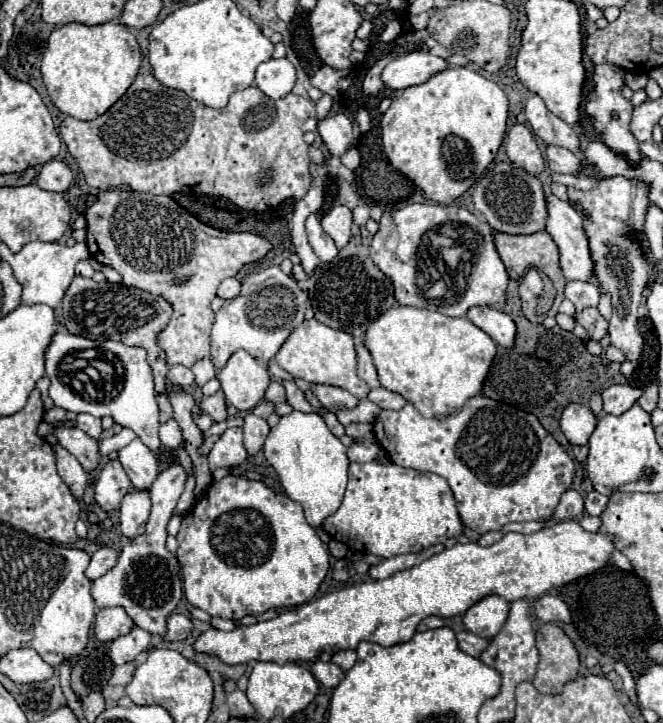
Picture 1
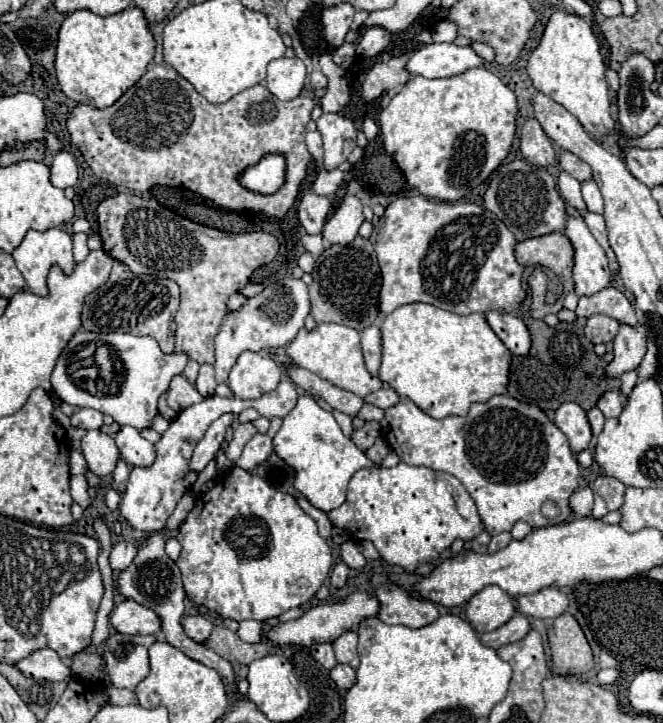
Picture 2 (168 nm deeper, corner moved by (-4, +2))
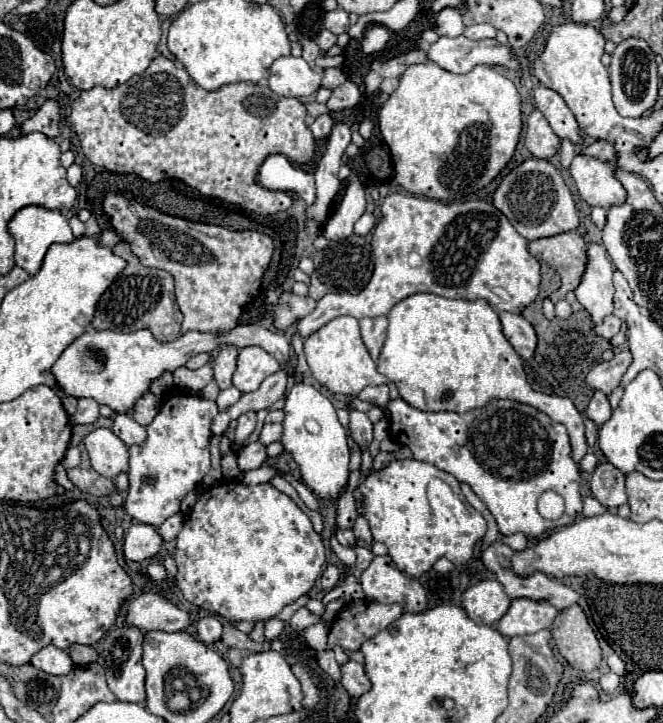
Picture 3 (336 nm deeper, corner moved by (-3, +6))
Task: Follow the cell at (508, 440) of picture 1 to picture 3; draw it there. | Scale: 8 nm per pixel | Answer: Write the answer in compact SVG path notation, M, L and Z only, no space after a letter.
M397 398L387 404L387 418L391 438L407 446L415 460L433 464L471 486L493 514L503 536L523 532L527 538L539 538L551 528L571 524L583 510L581 474L571 458L567 430L533 406L505 398L457 414L423 412Z

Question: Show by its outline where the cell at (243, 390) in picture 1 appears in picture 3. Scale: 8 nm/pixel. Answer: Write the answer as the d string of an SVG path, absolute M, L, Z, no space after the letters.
M259 346L241 348L237 358L237 370L233 376L233 386L241 392L255 392L267 376L279 370L281 370L279 362L263 348Z

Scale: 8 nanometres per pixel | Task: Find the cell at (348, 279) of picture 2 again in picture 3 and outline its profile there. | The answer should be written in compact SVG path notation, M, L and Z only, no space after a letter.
M349 236L347 240L341 242L329 242L325 250L317 252L315 258L315 270L311 274L311 284L309 284L309 296L313 300L321 300L325 294L337 294L337 292L347 292L355 294L361 292L373 274L373 250L367 238L363 236Z

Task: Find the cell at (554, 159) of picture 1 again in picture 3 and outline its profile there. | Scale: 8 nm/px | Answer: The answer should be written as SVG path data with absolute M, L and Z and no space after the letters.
M577 154L569 168L581 198L591 206L621 204L625 200L625 190L613 176L613 166L593 156Z

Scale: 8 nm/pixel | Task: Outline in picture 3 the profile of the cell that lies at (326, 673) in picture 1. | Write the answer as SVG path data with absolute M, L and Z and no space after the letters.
M345 662L341 664L341 686L353 696L353 698L359 698L361 694L365 694L369 690L369 680L365 676L365 670L359 662Z

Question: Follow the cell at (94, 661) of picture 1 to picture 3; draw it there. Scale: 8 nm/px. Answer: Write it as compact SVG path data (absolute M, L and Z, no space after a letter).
M73 644L71 648L67 648L67 652L69 652L75 666L93 664L93 662L97 662L97 656L99 656L93 646L81 646L81 644Z

